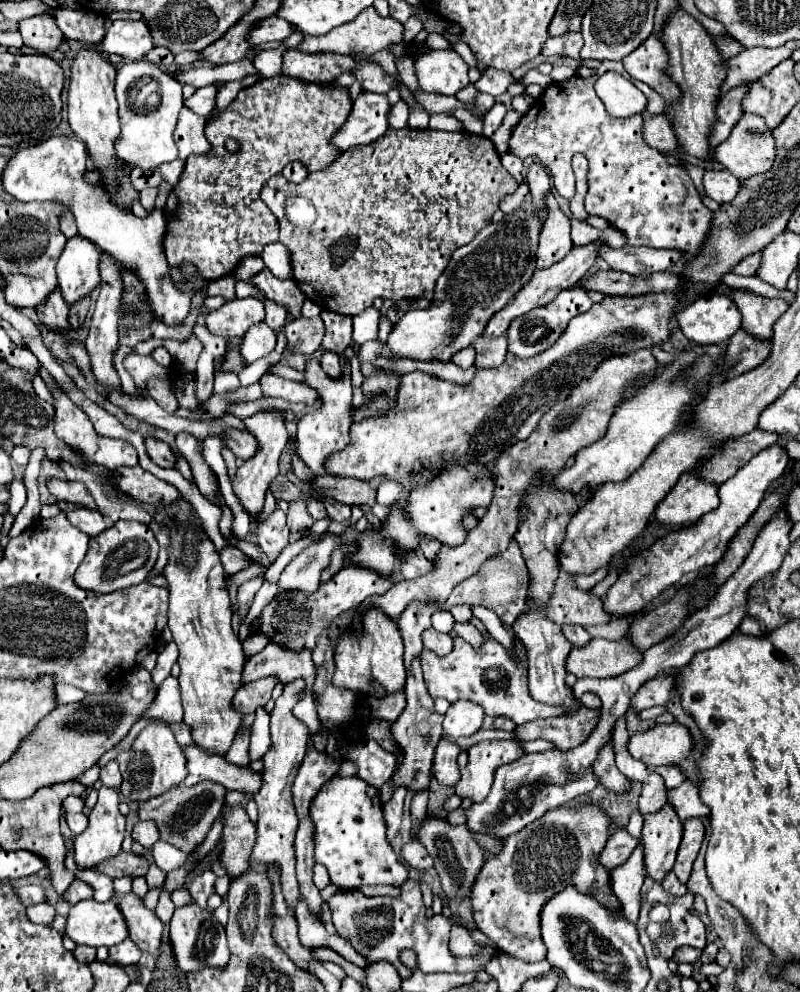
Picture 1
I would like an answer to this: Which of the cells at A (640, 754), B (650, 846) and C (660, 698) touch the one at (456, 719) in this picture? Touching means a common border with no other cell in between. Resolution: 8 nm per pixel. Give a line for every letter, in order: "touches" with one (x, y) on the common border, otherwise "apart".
A: apart
B: apart
C: apart

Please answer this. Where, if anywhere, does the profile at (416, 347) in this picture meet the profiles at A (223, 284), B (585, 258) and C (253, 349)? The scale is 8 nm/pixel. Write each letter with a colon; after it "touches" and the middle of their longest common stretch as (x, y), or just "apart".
A: apart
B: touches (508, 302)
C: apart

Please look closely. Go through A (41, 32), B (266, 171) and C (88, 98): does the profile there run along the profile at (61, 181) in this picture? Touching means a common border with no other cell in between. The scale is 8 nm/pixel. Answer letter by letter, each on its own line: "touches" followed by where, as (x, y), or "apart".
A: apart
B: touches (163, 240)
C: touches (113, 201)

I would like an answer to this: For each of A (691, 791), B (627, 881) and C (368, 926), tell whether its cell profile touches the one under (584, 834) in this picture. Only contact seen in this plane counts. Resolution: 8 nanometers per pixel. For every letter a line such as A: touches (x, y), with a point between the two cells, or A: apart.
A: apart
B: touches (614, 892)
C: touches (487, 937)

